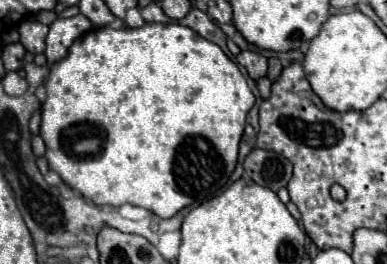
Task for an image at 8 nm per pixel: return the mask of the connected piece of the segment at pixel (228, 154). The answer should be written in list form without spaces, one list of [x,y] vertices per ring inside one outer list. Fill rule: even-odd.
[[[176,21],[172,23],[146,23],[138,29],[112,29],[112,27],[96,27],[82,37],[78,37],[72,47],[68,49],[68,55],[60,61],[56,61],[50,67],[50,75],[46,81],[46,101],[42,105],[42,123],[40,123],[40,135],[46,143],[46,159],[48,167],[56,171],[64,183],[68,183],[72,189],[78,189],[86,199],[90,199],[96,205],[138,205],[144,207],[158,217],[172,217],[180,209],[190,205],[200,205],[216,195],[220,195],[228,187],[228,179],[236,167],[238,161],[239,144],[244,133],[246,115],[254,105],[254,95],[246,83],[246,77],[240,73],[238,65],[212,41],[200,37],[190,27],[184,27]]]

